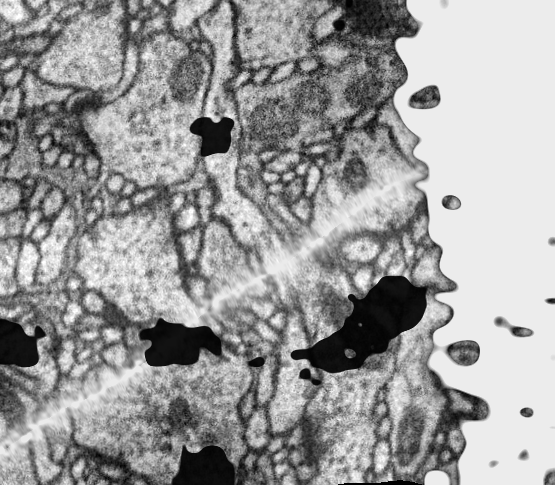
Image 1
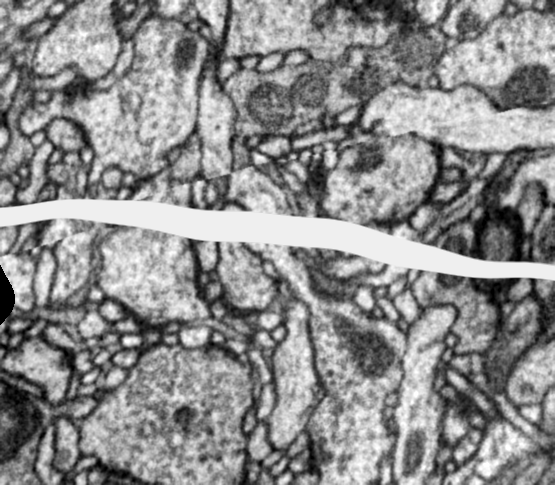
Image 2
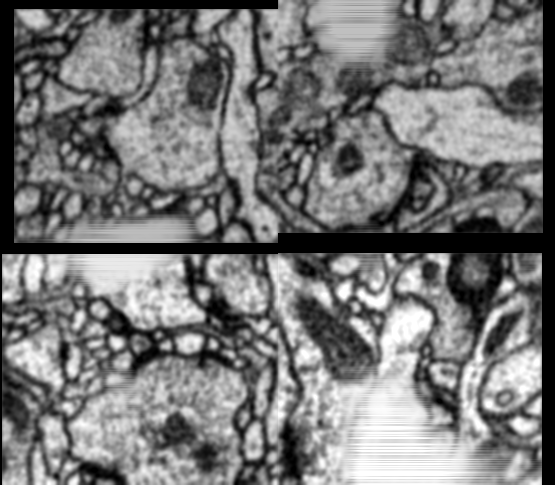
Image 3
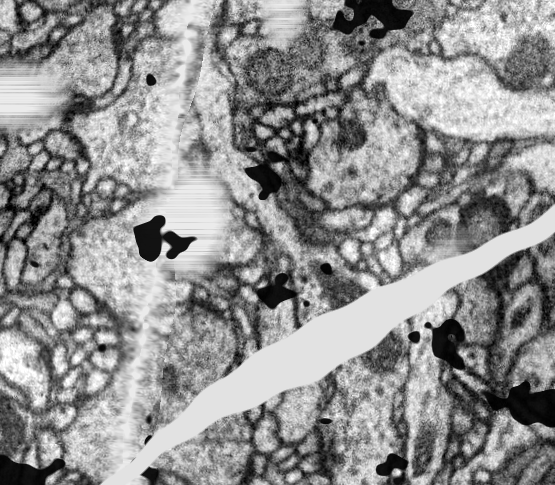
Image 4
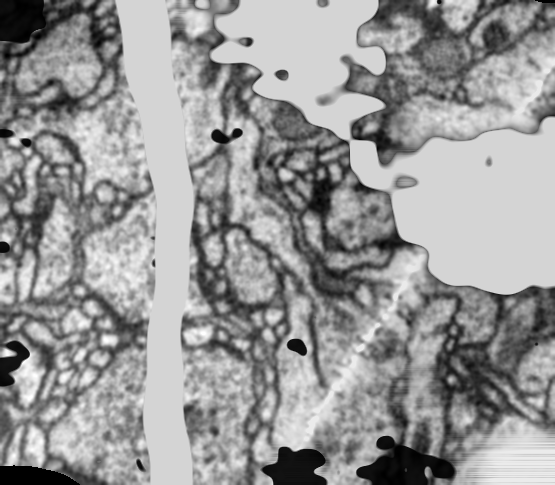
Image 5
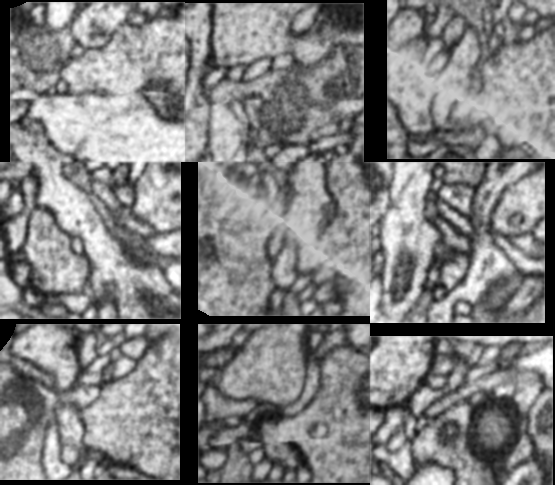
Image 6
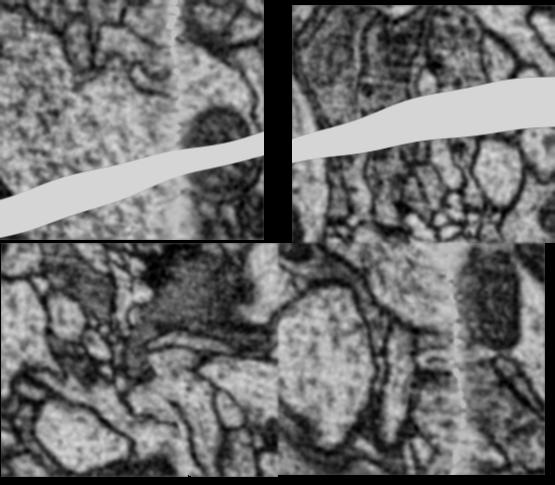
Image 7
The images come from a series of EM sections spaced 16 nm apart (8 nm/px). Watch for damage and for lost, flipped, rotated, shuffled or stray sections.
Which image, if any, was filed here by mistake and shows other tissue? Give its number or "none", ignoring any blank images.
7

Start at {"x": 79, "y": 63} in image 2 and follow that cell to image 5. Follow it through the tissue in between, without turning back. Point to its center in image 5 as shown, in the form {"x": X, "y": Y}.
{"x": 67, "y": 54}

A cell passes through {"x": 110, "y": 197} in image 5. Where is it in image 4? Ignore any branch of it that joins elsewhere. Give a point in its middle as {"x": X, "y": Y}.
{"x": 106, "y": 187}

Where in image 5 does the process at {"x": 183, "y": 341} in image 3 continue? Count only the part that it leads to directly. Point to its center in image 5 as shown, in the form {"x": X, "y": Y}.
{"x": 195, "y": 336}

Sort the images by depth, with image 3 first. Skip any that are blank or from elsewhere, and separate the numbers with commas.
3, 1, 6, 4, 2, 5

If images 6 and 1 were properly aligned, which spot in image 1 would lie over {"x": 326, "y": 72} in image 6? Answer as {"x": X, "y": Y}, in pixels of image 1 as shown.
{"x": 348, "y": 76}

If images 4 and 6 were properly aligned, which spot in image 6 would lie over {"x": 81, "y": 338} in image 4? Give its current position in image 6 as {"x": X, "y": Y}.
{"x": 112, "y": 330}

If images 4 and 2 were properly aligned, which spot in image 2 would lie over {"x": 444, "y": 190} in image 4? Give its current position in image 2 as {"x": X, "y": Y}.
{"x": 460, "y": 202}

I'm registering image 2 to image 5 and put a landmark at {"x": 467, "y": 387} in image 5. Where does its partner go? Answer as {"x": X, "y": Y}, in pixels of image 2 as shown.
{"x": 461, "y": 398}

